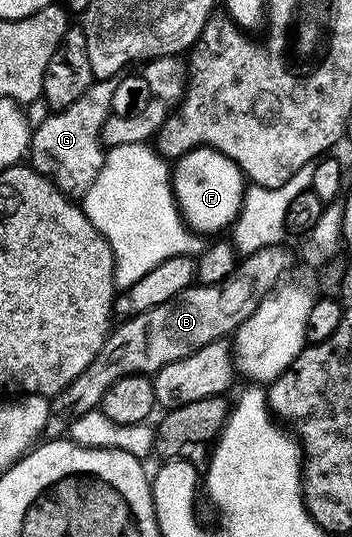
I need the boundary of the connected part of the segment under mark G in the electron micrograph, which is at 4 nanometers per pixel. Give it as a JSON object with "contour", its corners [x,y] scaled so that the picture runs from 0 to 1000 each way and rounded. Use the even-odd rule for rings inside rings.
{"contour":[[[267,147],[261,160],[236,168],[236,177],[216,190],[202,190],[202,197],[188,201],[142,207],[125,227],[91,240],[80,304],[199,369],[239,369],[270,331],[281,331],[304,281],[287,266],[287,244],[327,201],[321,184],[332,179],[332,155],[330,147]]]}

